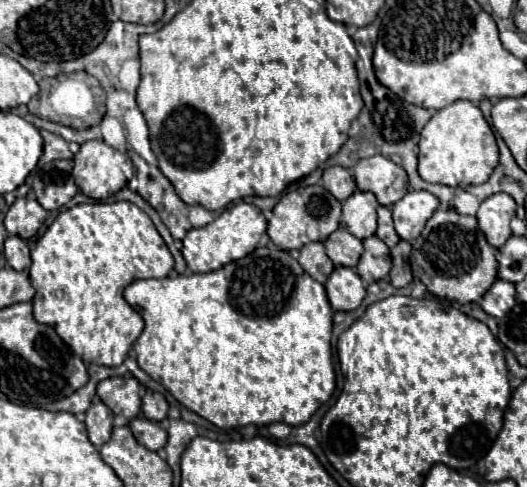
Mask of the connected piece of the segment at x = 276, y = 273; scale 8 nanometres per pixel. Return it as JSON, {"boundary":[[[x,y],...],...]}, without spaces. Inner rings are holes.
{"boundary":[[[272,241],[258,245],[256,251],[252,251],[250,255],[246,255],[244,259],[232,261],[228,265],[224,265],[218,271],[212,273],[192,273],[192,275],[176,275],[176,277],[164,277],[164,279],[142,279],[142,281],[134,281],[132,285],[126,287],[124,291],[124,299],[142,315],[144,319],[144,331],[140,333],[140,337],[134,341],[134,351],[138,355],[138,365],[158,383],[162,383],[176,401],[180,401],[184,407],[188,407],[190,411],[198,413],[200,417],[208,419],[210,423],[214,423],[220,429],[232,429],[232,427],[246,427],[246,425],[270,425],[276,421],[282,421],[286,425],[302,425],[306,423],[312,413],[330,399],[330,395],[336,389],[336,373],[334,373],[334,363],[332,363],[332,345],[330,345],[330,337],[332,337],[332,307],[330,301],[326,297],[324,285],[320,285],[318,281],[310,279],[310,275],[306,275],[300,267],[300,263],[290,257],[288,251],[282,251],[280,247],[276,247]]]}

